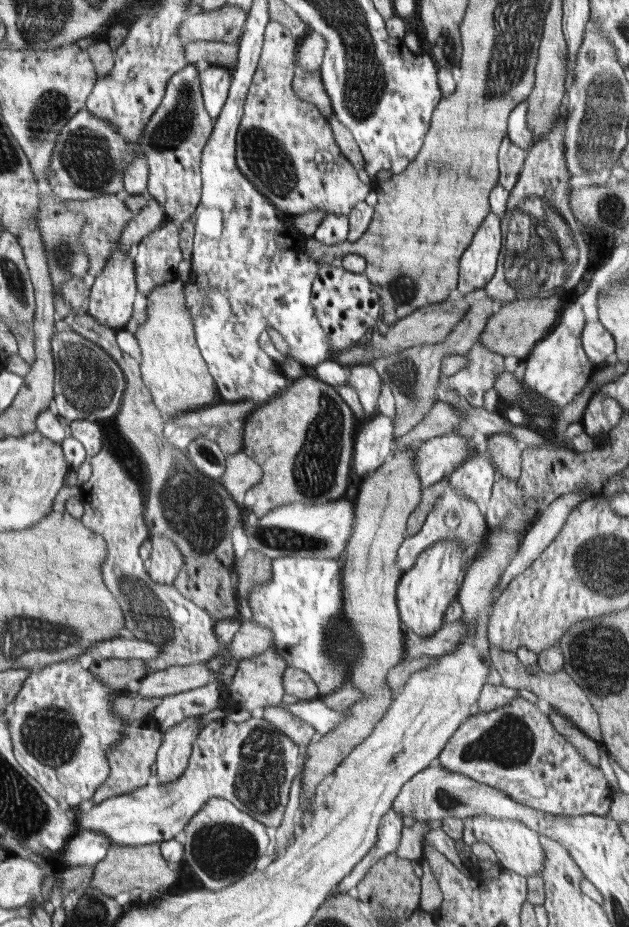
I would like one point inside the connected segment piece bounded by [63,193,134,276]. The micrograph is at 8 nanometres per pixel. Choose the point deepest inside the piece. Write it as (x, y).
(106, 216)

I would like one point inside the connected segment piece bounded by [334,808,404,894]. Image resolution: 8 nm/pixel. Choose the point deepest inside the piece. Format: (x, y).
(389, 833)

